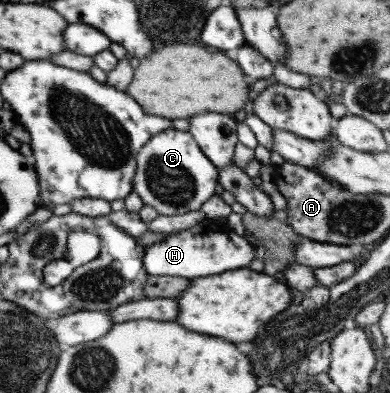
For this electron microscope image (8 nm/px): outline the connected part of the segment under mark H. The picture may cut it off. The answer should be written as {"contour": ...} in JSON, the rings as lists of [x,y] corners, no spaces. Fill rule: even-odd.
{"contour":[[[195,228],[167,233],[163,237],[145,246],[143,253],[143,268],[151,276],[181,276],[181,278],[197,278],[219,274],[225,270],[248,267],[255,257],[255,246],[249,243],[243,235],[237,235],[229,230],[226,233],[206,230],[197,234]]]}

